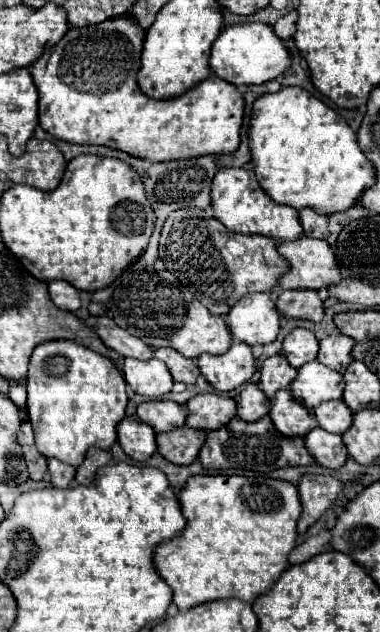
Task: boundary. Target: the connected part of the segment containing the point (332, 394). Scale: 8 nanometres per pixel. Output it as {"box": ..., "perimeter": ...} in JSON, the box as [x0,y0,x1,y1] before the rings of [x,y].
{"box":[291,361,343,407],"perimeter":[[[319,361],[303,365],[297,371],[297,379],[291,383],[291,393],[305,407],[317,407],[319,403],[341,399],[343,389],[343,375],[321,365]]]}

